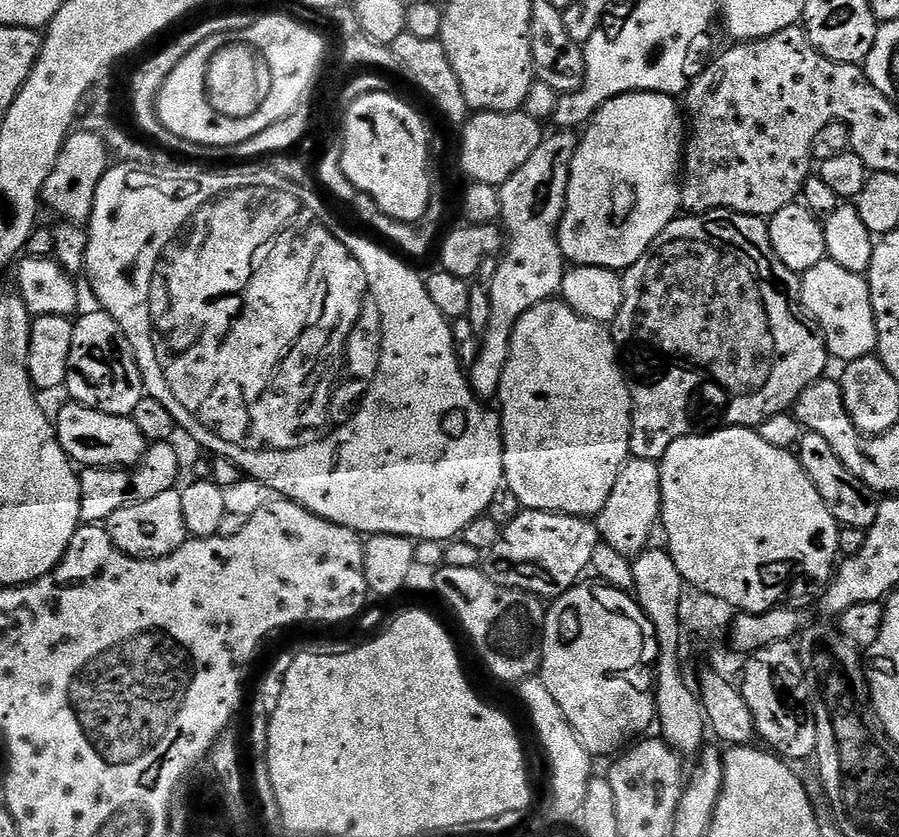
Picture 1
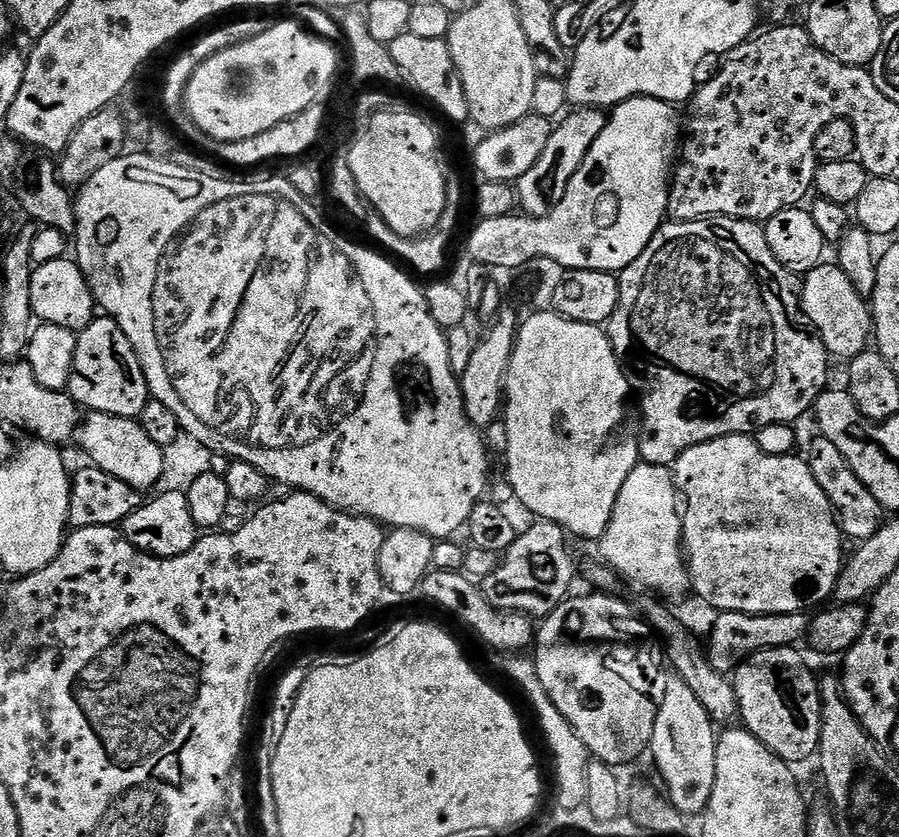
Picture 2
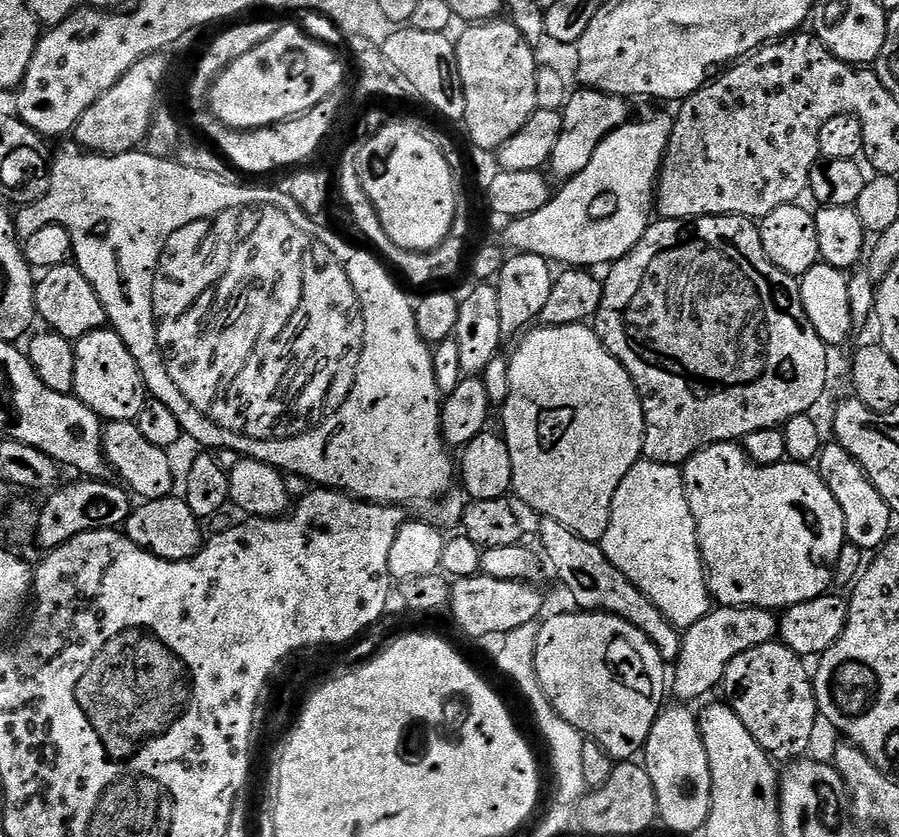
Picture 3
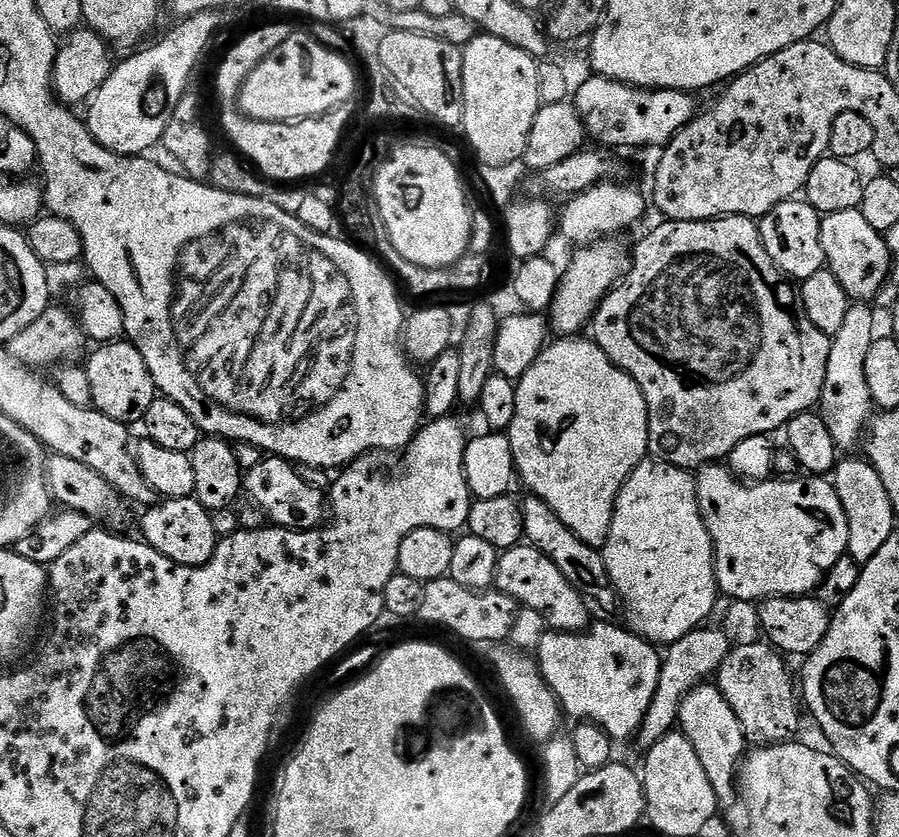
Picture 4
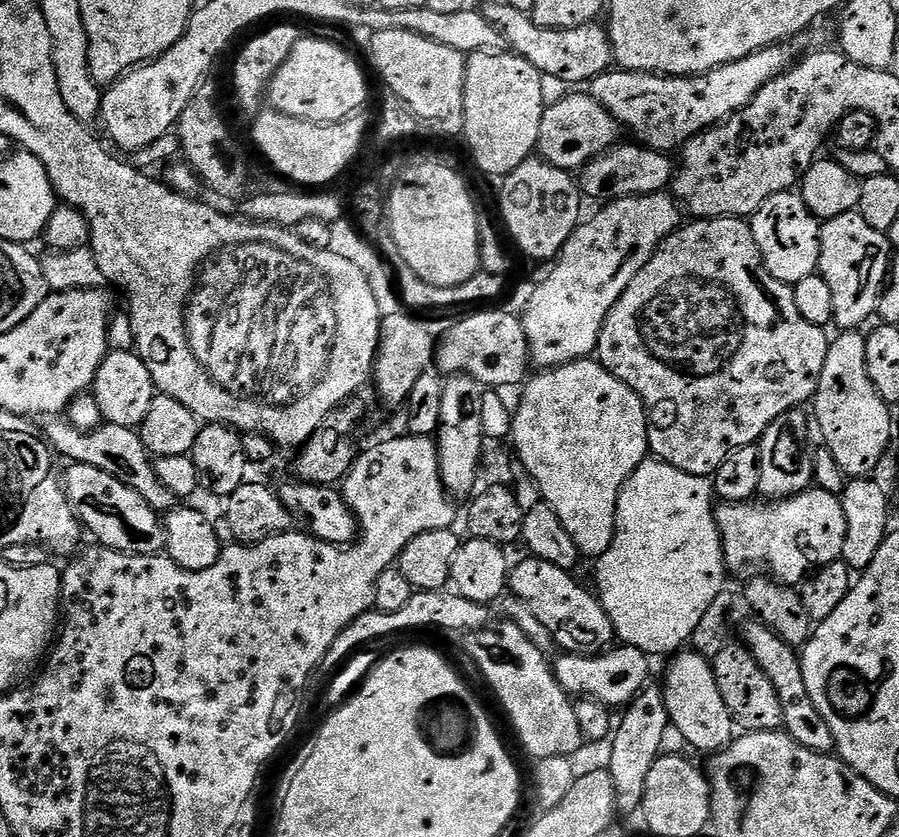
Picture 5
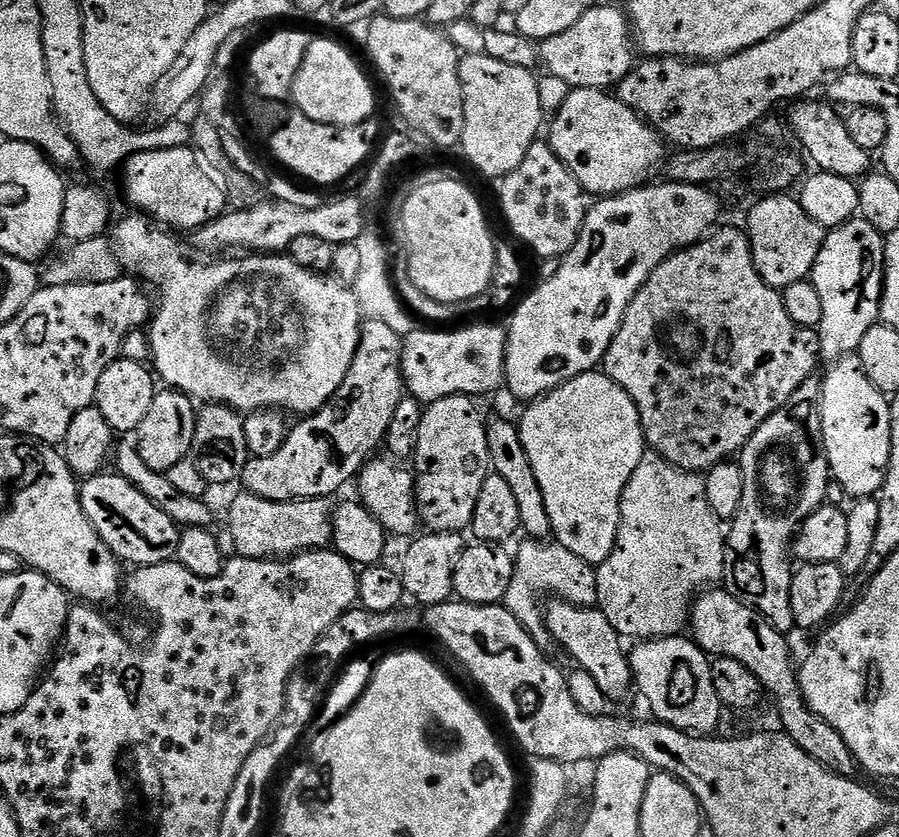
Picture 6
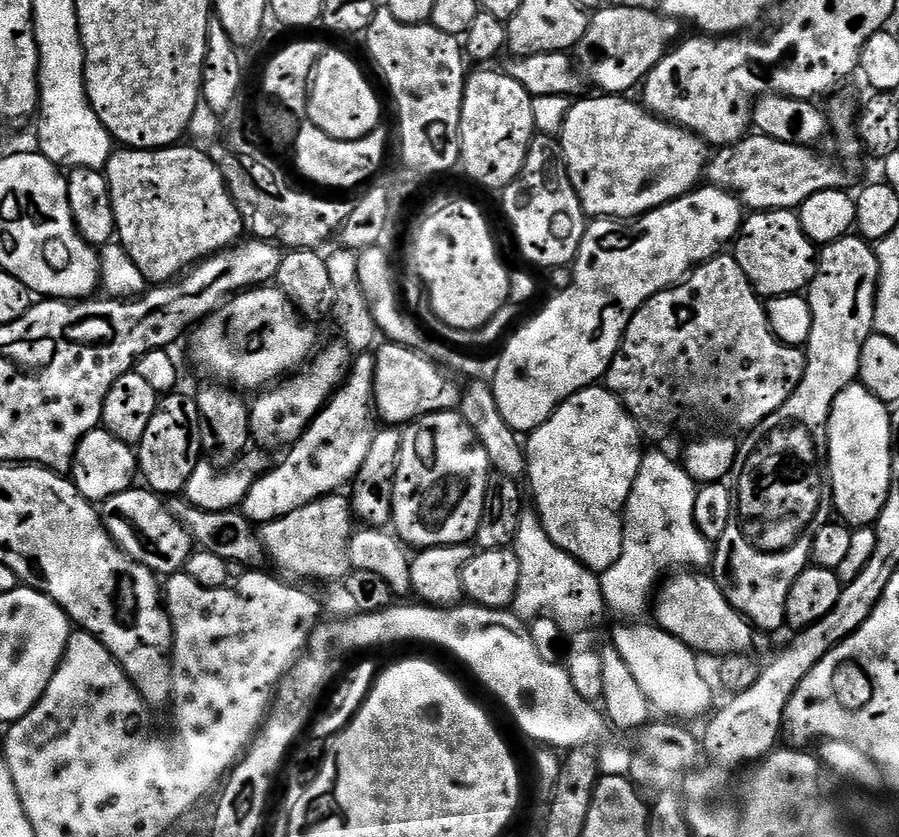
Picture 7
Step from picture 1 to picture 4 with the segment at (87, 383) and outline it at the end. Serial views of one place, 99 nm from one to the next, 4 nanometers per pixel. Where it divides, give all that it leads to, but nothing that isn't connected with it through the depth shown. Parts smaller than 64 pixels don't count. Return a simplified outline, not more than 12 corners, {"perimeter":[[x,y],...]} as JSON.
{"perimeter":[[127,339],[86,361],[92,407],[139,425],[158,389]]}

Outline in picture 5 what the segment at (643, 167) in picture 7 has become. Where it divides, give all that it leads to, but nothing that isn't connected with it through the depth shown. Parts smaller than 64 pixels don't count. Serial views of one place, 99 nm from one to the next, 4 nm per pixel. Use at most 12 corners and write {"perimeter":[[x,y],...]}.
{"perimeter":[[591,94],[542,114],[536,147],[580,170],[617,147],[621,125]]}

